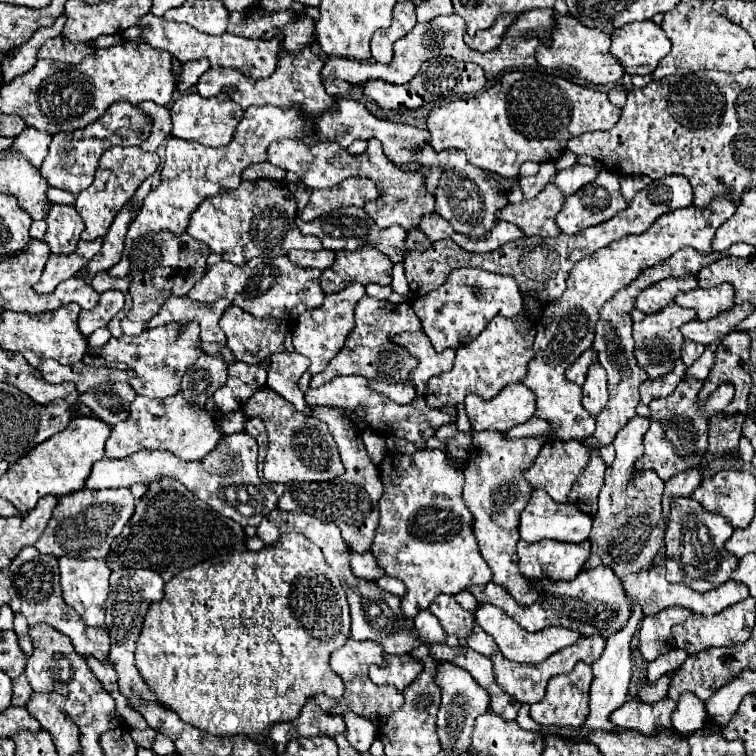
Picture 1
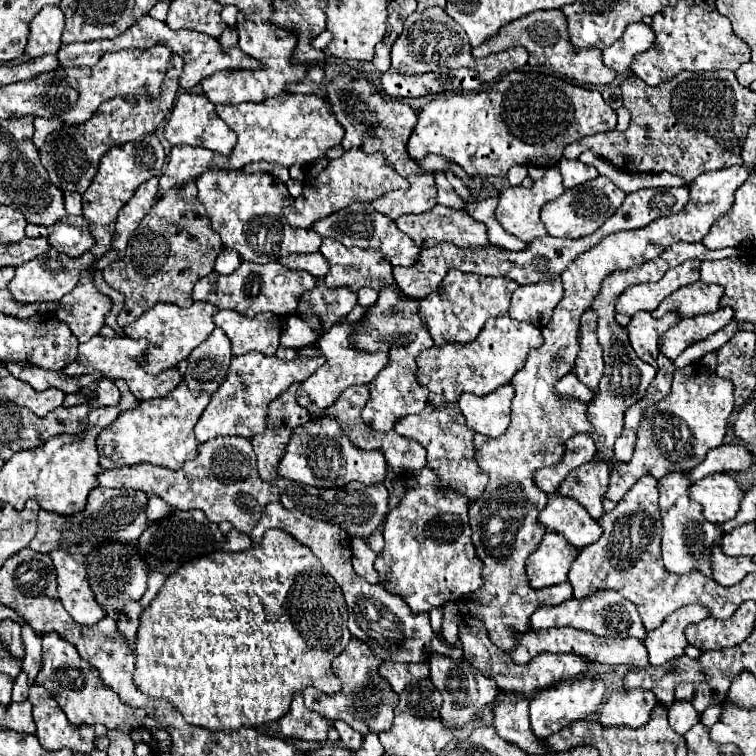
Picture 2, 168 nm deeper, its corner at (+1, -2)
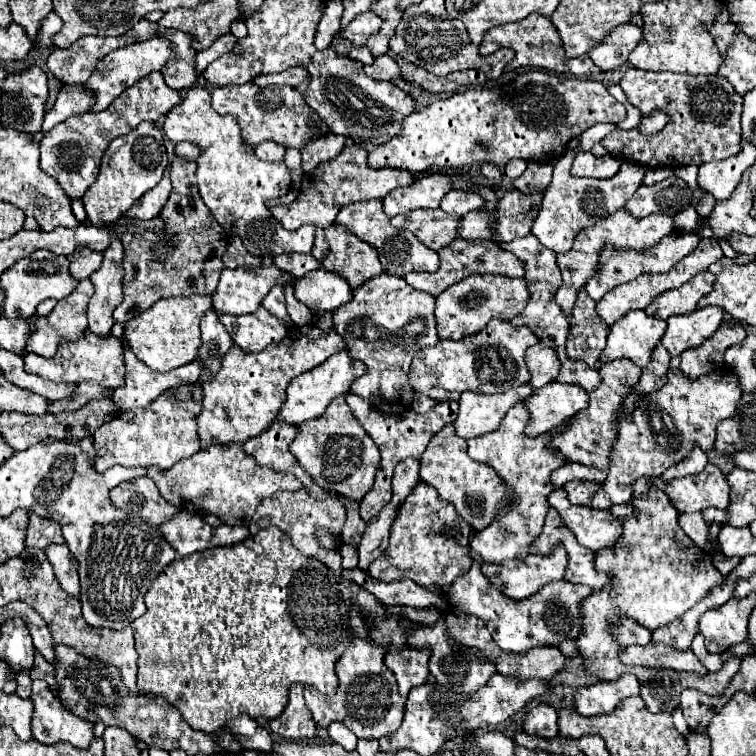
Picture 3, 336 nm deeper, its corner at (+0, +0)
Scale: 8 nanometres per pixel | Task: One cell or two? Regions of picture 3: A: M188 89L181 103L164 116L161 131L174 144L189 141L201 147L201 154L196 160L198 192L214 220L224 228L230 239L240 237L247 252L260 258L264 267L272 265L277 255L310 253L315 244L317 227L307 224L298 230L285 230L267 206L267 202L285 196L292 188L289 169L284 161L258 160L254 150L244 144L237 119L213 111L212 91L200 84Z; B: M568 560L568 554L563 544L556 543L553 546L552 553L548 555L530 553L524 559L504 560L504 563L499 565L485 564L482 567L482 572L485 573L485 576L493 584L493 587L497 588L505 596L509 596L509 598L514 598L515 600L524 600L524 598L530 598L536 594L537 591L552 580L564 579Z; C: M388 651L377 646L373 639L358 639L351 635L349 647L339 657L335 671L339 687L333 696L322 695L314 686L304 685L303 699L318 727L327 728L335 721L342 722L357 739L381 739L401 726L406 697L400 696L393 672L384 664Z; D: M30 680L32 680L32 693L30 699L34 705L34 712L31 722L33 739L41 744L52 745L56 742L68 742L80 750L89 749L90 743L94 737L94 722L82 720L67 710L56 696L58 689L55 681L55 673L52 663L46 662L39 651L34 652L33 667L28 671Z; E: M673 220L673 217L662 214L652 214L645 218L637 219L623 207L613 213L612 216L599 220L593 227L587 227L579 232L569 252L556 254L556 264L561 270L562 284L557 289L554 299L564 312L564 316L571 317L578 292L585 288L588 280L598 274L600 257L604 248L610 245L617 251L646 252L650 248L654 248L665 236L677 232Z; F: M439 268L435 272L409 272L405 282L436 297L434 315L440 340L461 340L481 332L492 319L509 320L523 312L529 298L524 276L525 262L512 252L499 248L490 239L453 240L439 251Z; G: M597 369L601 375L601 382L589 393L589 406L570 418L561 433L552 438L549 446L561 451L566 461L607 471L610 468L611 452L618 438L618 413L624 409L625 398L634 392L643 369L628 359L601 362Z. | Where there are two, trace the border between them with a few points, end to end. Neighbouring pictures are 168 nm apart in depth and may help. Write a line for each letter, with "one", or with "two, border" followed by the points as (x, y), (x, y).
A: one
B: one
C: one
D: two, border (32, 681), (37, 678), (42, 679), (55, 693)
E: one
F: two, border (523, 278), (493, 273), (472, 273), (452, 283), (435, 296)
G: one

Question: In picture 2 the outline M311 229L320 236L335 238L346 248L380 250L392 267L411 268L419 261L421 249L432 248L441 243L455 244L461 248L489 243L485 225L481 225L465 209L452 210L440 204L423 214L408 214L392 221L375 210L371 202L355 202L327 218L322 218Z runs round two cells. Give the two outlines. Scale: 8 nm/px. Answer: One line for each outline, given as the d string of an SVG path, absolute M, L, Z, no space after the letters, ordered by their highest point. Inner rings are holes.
M355 202L327 218L322 218L314 223L311 229L320 236L335 238L346 248L380 250L392 267L411 268L419 261L421 248L416 246L408 234L400 231L390 218L375 210L371 202Z
M437 204L423 214L408 214L393 221L400 231L408 234L419 248L432 248L441 243L455 244L461 248L471 248L488 245L487 230L485 225L472 217L465 209L452 210L447 206Z

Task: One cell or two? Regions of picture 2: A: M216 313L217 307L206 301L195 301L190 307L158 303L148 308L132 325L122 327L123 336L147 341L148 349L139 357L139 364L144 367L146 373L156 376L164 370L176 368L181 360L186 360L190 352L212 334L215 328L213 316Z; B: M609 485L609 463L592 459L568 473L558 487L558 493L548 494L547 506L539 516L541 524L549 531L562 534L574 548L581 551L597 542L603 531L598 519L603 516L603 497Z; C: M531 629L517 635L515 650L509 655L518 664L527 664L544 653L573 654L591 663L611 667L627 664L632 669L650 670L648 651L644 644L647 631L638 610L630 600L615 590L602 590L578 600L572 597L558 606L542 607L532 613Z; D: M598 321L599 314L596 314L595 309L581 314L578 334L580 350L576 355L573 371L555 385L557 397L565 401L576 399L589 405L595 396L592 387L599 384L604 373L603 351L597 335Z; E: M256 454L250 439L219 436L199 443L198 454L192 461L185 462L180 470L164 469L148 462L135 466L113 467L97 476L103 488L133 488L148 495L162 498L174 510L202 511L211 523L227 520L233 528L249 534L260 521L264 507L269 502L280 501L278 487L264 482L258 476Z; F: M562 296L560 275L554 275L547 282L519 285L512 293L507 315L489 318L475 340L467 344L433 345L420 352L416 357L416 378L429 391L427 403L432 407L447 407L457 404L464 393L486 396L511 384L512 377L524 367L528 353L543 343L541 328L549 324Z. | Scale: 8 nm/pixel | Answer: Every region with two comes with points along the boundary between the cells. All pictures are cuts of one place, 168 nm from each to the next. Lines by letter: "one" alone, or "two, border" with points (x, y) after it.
A: one
B: two, border (558, 493), (575, 499), (596, 520)
C: two, border (531, 629), (571, 626), (595, 635), (612, 637), (632, 636), (643, 641)
D: two, border (573, 371), (581, 381), (592, 386)
E: one
F: two, border (507, 315), (517, 320), (527, 320), (540, 329)

